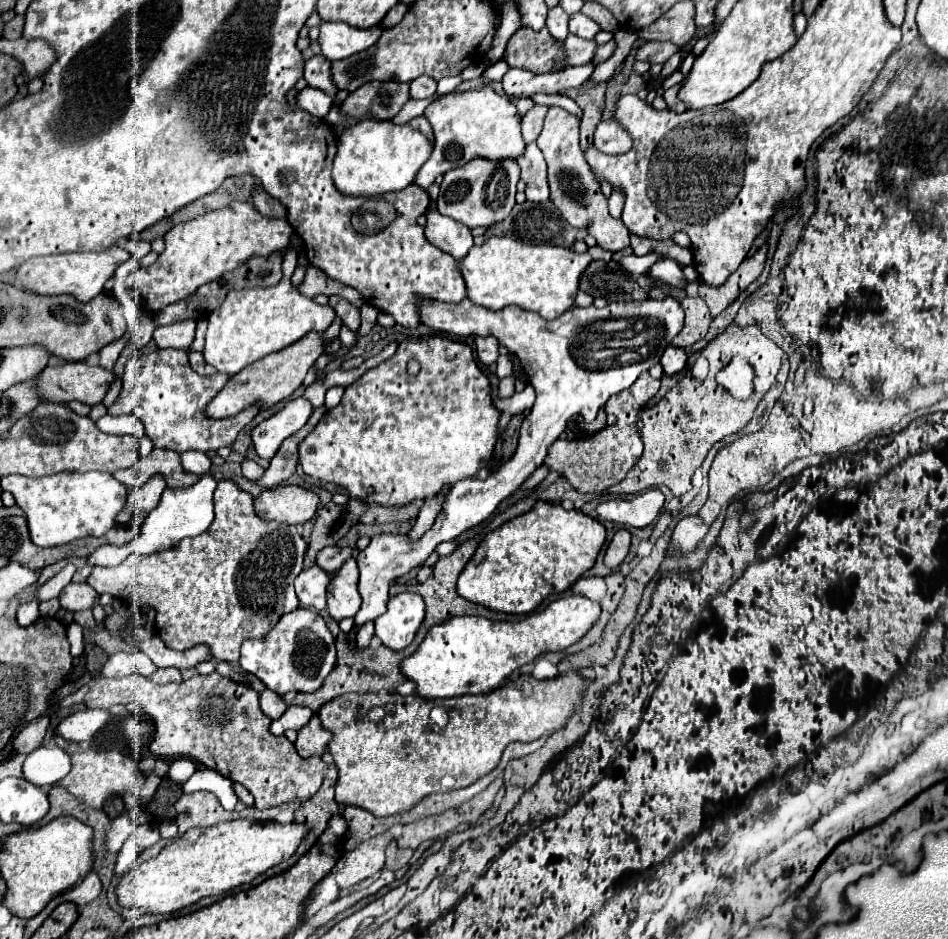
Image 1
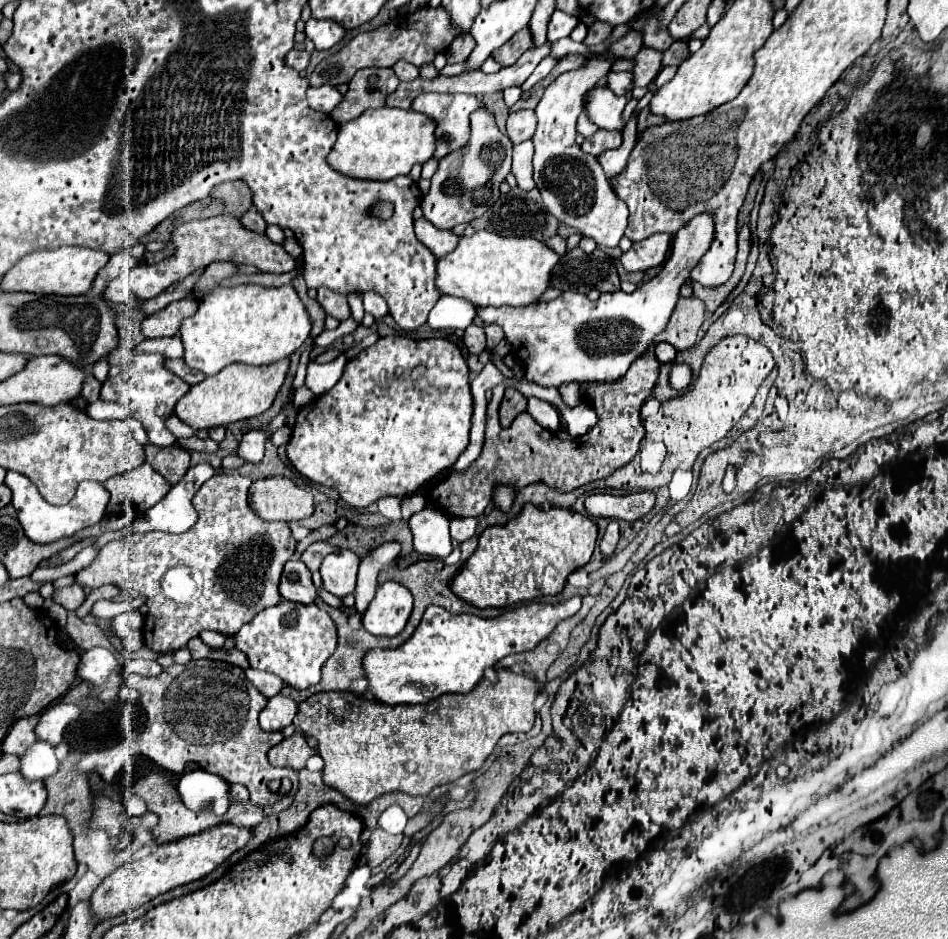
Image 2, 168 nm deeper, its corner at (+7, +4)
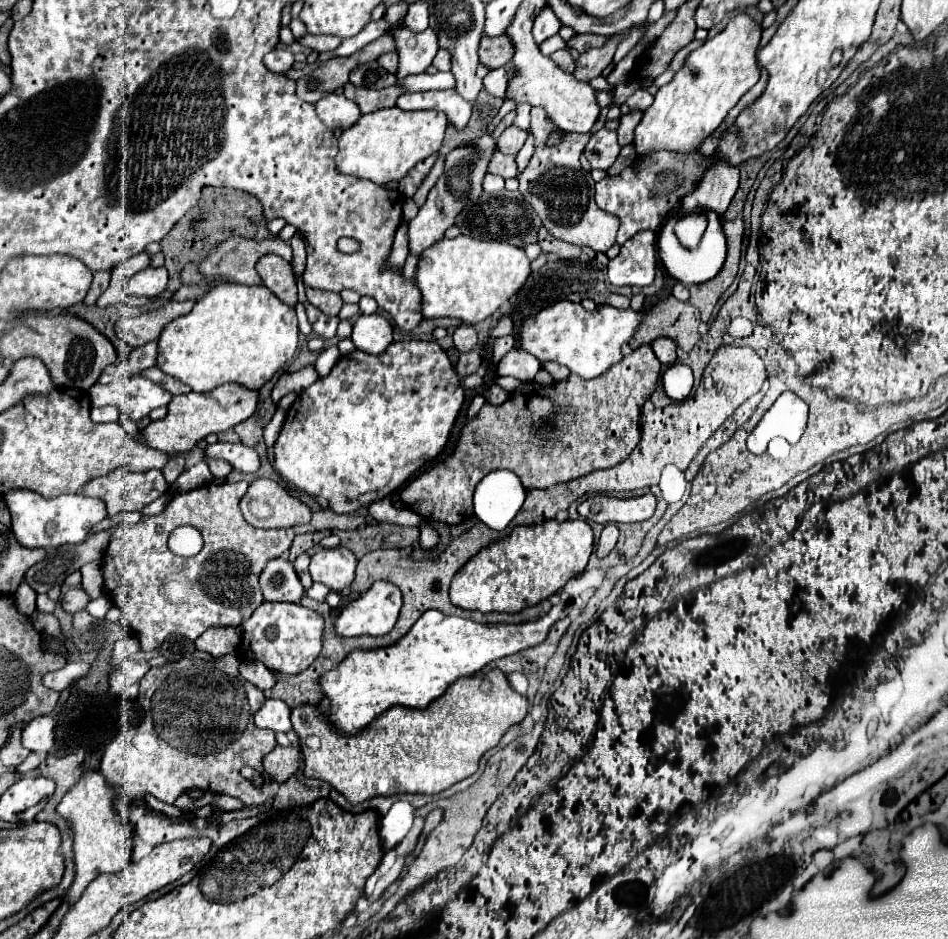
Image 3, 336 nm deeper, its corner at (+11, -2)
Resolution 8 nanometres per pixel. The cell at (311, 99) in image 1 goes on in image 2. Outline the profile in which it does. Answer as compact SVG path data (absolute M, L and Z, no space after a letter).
M309 87L307 89L307 101L315 111L321 113L331 113L335 109L335 105L341 101L341 93L333 87Z

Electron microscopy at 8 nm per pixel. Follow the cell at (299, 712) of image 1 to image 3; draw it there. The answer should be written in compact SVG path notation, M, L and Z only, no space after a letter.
M267 699L255 715L255 725L271 731L291 731L291 709L277 699Z

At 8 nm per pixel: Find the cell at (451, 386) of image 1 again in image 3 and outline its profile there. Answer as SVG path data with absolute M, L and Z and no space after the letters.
M413 339L413 341L395 341L387 347L387 351L383 351L381 355L369 355L363 351L351 351L349 355L341 357L335 367L331 369L331 373L327 377L317 377L317 381L313 385L309 385L307 389L303 389L297 395L297 401L291 405L291 409L287 411L287 419L283 423L283 429L275 441L275 471L289 481L291 485L295 485L297 489L313 495L313 497L325 497L329 501L329 507L335 513L355 513L357 507L357 497L363 493L373 493L375 499L383 499L387 495L391 495L393 491L397 491L401 485L405 485L409 481L409 477L423 469L431 459L435 459L447 445L449 441L449 433L457 421L459 409L465 401L463 395L463 387L461 387L461 379L459 375L453 371L447 355L443 353L443 349L435 343L435 341L425 341L425 339Z

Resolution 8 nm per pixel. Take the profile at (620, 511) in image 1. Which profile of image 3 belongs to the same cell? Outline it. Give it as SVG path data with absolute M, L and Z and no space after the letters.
M645 493L641 497L617 499L607 495L595 495L585 499L577 511L581 519L595 523L635 523L645 521L655 513L655 495Z

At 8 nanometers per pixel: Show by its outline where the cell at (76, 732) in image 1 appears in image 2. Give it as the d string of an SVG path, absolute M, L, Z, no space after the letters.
M57 703L41 715L39 723L35 725L35 733L43 741L59 745L63 741L63 731L67 729L67 725L77 721L79 717L81 717L81 709L77 705Z

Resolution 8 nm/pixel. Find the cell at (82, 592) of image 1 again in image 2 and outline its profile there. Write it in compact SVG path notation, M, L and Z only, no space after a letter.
M73 583L73 585L69 585L69 587L55 589L53 601L59 603L61 607L65 607L67 611L75 611L75 609L85 601L85 591L83 591L81 585Z

